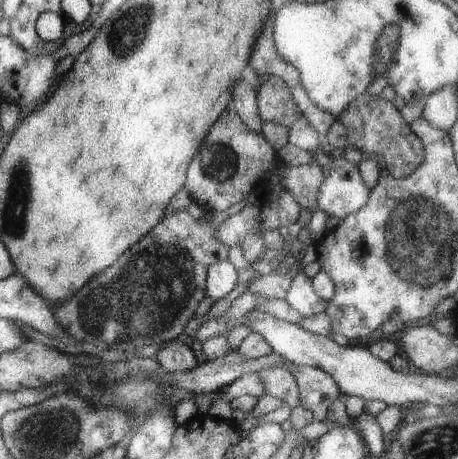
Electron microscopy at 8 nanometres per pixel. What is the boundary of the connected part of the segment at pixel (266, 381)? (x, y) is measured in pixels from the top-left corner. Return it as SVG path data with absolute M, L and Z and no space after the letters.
M267 366L257 372L263 394L276 397L287 404L291 409L298 406L299 394L293 376L285 368Z

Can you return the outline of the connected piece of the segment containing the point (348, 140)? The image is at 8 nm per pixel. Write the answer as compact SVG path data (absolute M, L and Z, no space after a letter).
M381 90L377 96L369 96L367 92L359 94L335 120L345 130L345 149L359 151L363 157L374 158L380 166L387 168L386 173L392 178L409 176L421 163L423 148L417 136L413 136L410 125L406 124L395 109L395 106L383 98Z

